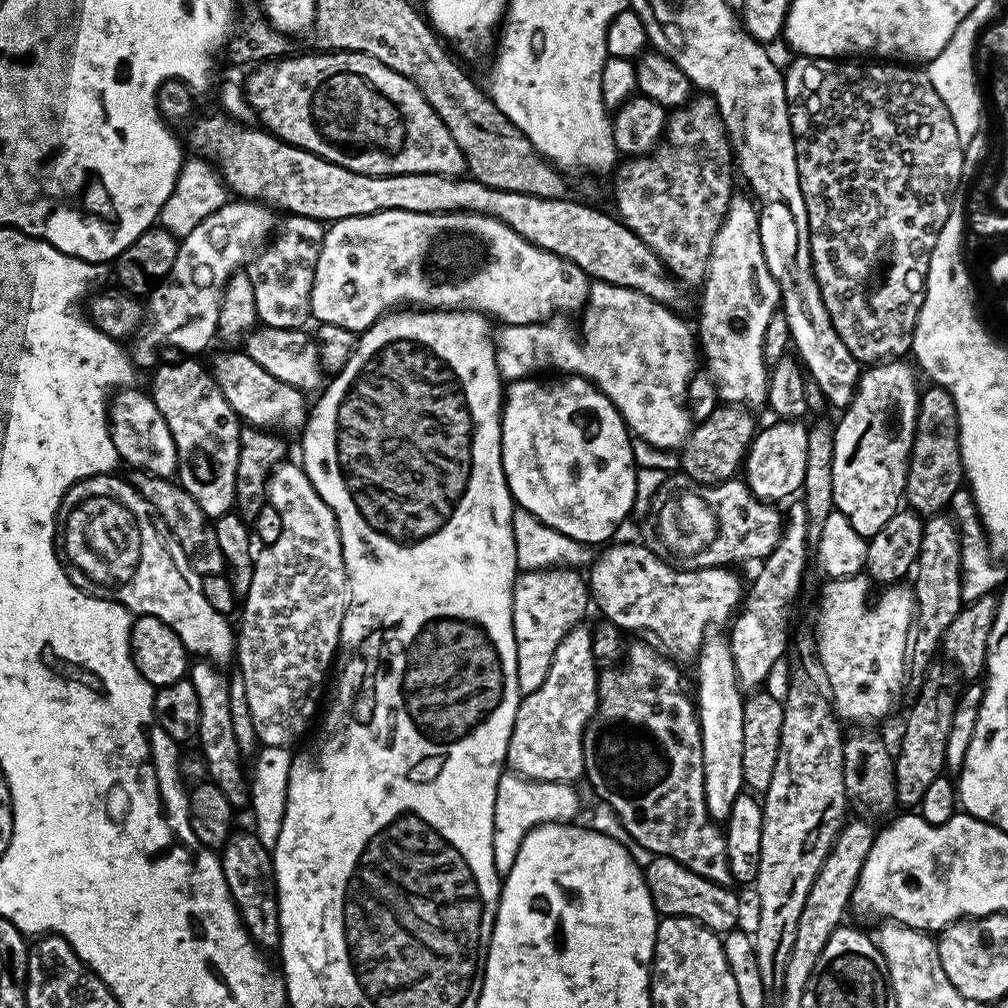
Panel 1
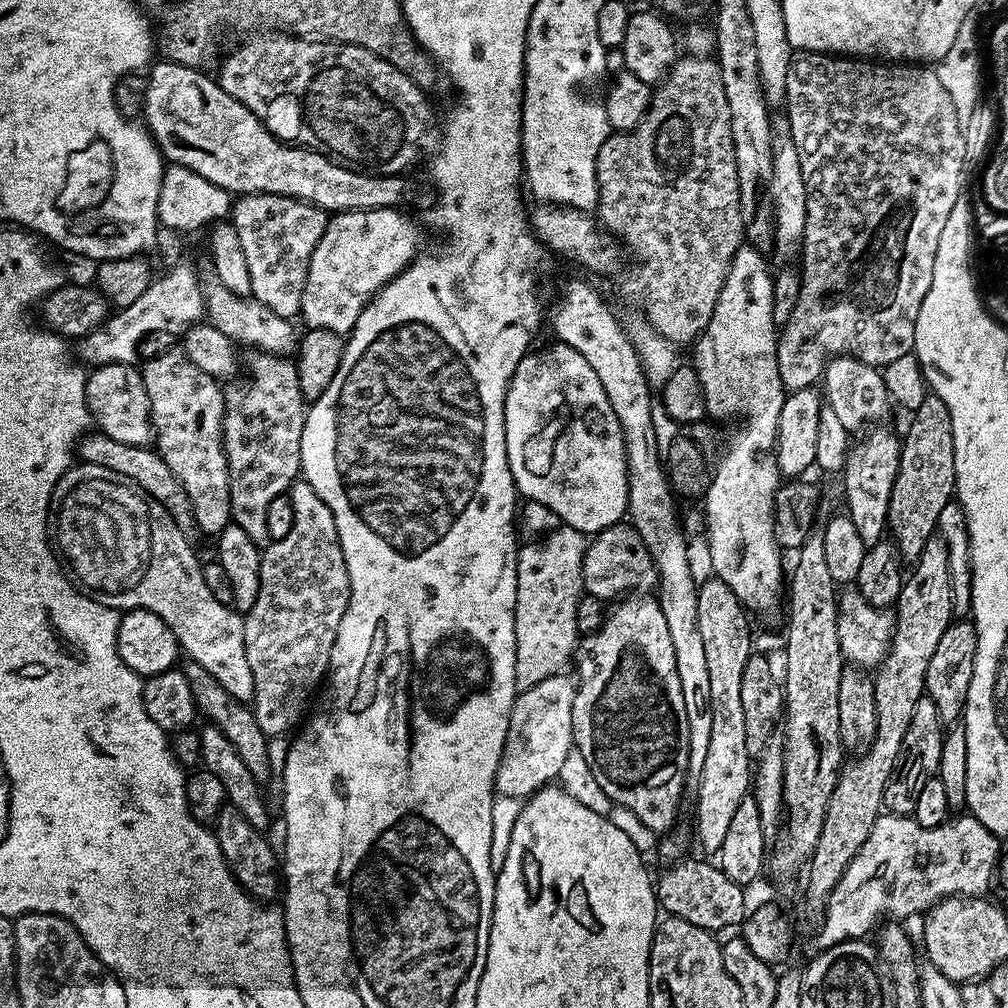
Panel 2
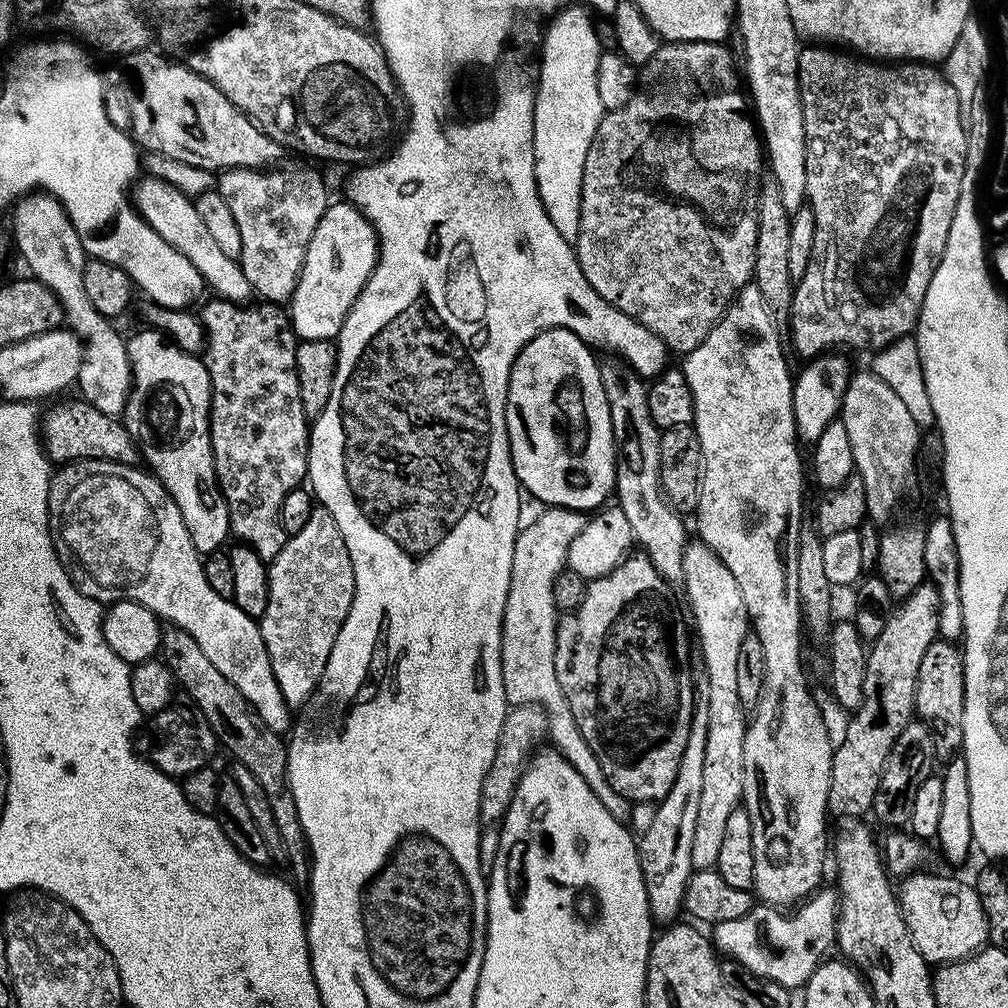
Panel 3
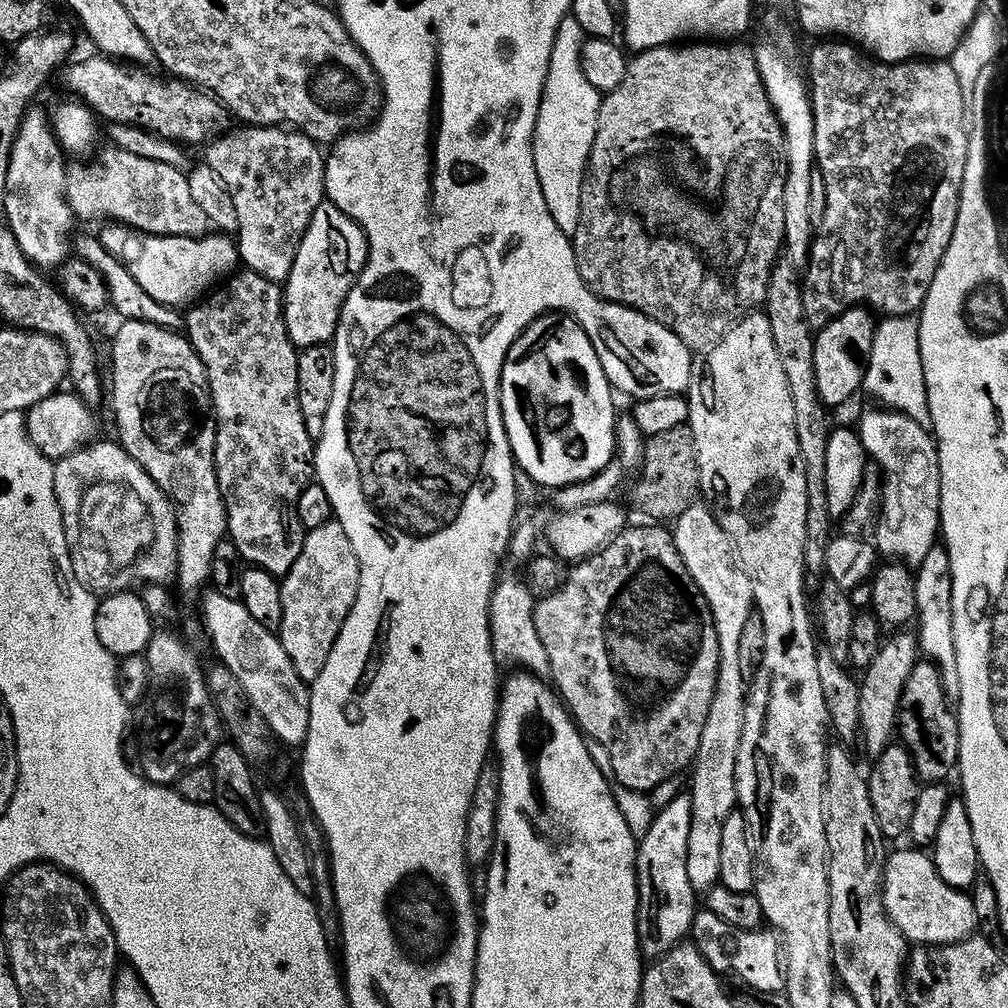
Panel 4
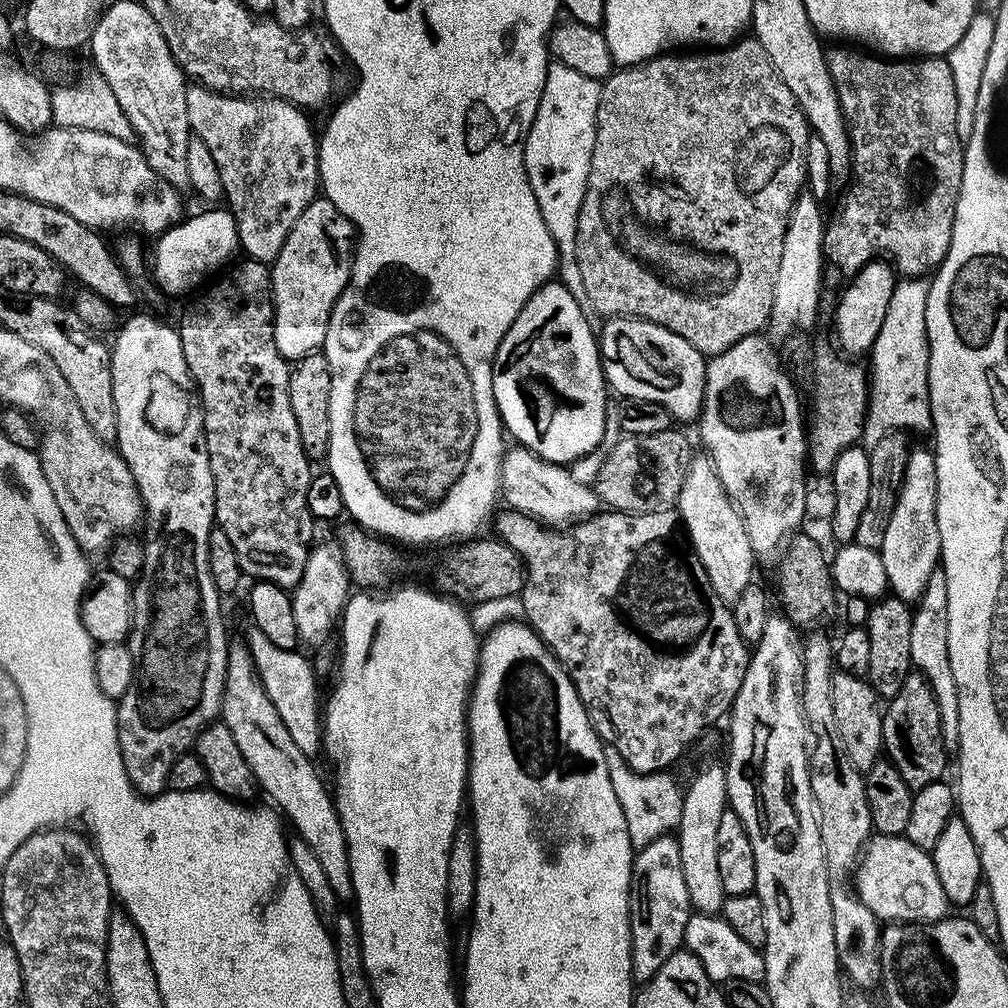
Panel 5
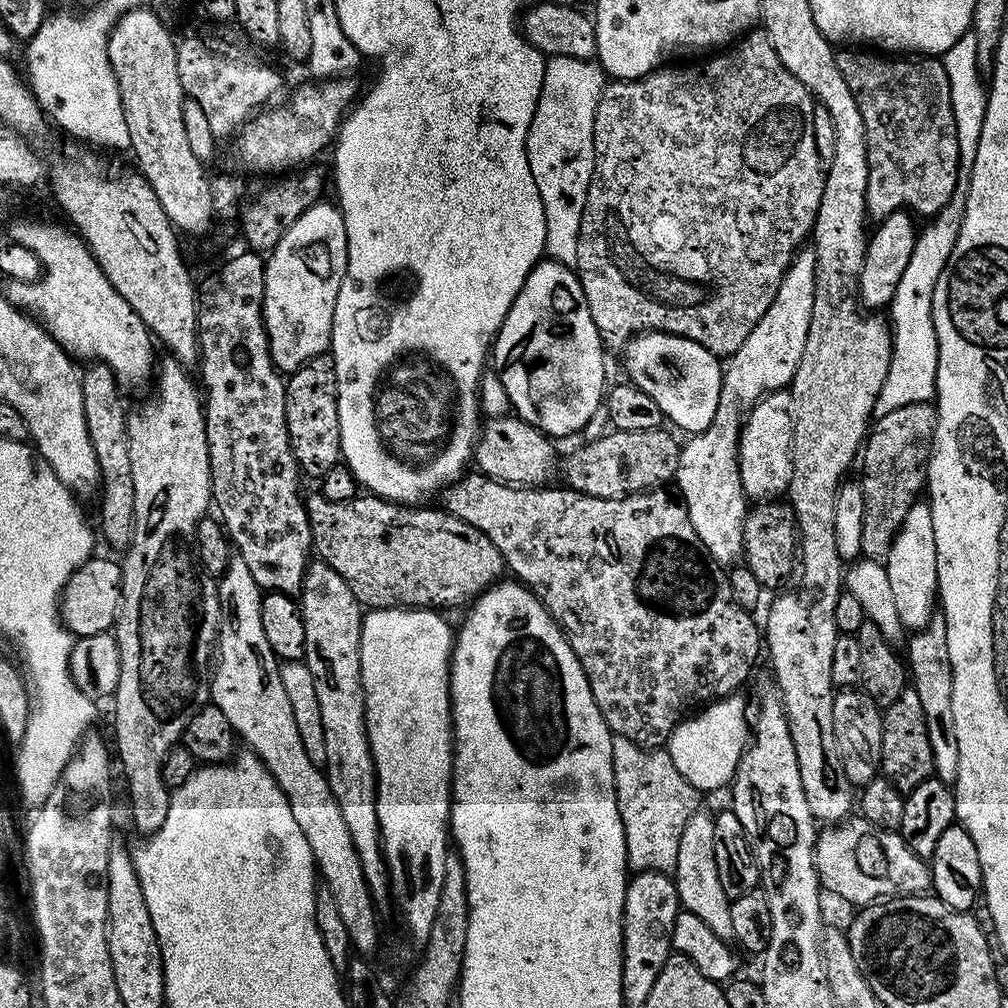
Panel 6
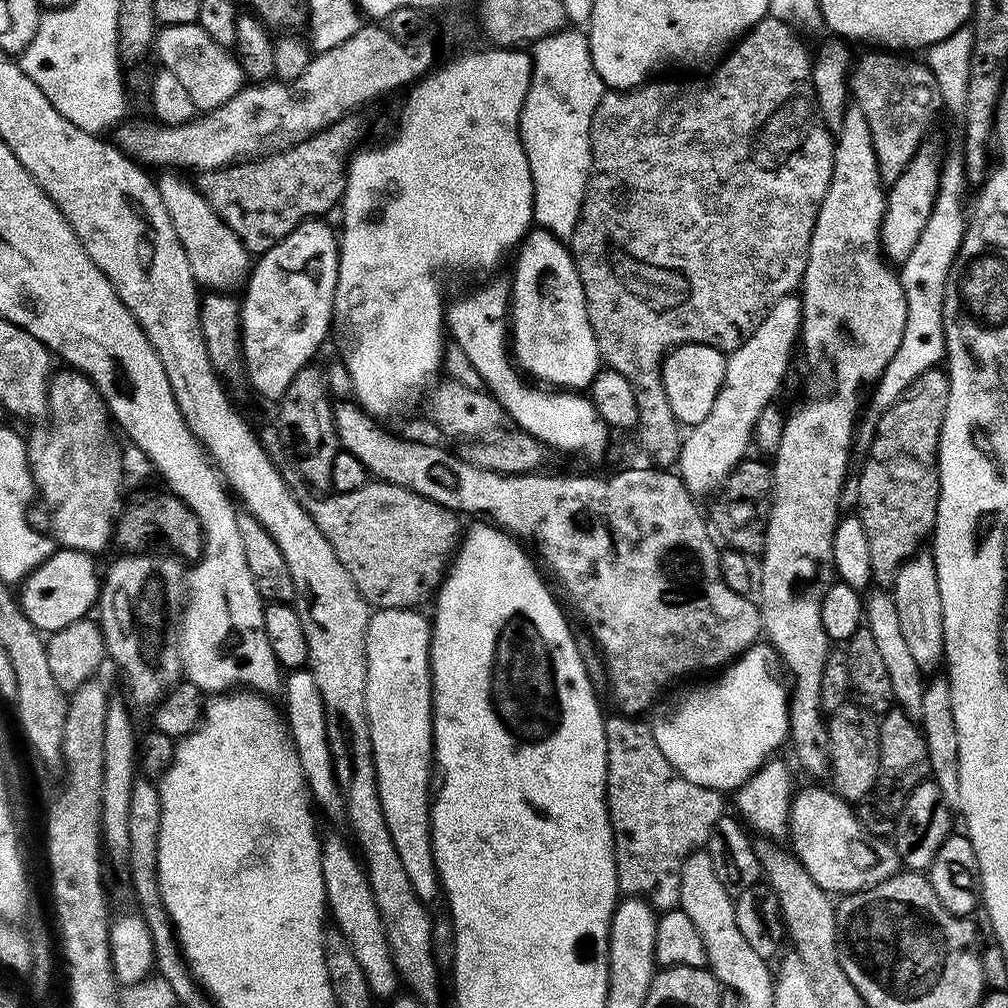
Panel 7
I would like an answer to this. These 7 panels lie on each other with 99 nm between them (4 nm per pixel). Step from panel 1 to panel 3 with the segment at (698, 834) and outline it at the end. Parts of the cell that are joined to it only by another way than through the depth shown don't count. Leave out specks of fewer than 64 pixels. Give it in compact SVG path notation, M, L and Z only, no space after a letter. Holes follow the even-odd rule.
M636 555L625 556L610 574L587 581L580 605L557 619L554 668L574 714L574 722L597 756L610 786L630 802L659 802L670 786L674 786L678 762L682 762L682 750L686 750L686 738L690 738L692 708L696 705L698 688L684 684L690 628L685 613L684 616L680 613L672 597L673 585L665 581L651 557Z

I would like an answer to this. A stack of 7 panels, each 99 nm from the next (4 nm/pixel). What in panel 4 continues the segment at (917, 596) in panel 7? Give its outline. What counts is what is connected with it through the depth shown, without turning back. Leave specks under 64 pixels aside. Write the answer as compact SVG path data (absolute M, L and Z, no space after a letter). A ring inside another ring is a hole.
M872 406L869 412L861 414L858 431L869 461L874 462L883 476L880 517L874 533L874 547L881 557L889 561L909 566L918 565L922 562L922 558L926 558L930 546L937 544L940 536L940 463L935 439L931 431L918 426L914 418L906 418L906 414L881 410L876 406Z

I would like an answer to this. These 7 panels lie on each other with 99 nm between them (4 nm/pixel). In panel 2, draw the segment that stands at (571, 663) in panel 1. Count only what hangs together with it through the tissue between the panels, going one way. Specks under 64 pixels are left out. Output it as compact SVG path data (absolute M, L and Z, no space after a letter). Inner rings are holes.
M566 675L548 677L517 695L510 710L506 742L496 771L496 796L509 796L521 801L557 779L566 756L574 749L572 711L576 682L571 675Z

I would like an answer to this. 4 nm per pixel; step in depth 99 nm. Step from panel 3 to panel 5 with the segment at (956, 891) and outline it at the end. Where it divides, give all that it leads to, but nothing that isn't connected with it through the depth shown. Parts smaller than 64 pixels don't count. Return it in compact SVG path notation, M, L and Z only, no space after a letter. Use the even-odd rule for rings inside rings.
M873 835L862 849L862 859L857 863L854 873L856 895L860 897L877 920L881 922L903 922L905 924L934 924L949 915L950 905L942 882L938 882L938 870L931 855L922 851L908 837Z

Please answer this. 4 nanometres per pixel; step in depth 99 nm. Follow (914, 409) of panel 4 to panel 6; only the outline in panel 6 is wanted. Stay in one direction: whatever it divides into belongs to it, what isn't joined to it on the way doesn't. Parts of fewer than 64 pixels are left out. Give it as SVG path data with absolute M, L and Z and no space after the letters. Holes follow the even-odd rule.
M957 190L943 210L931 217L928 224L919 229L914 246L914 254L910 254L910 262L902 279L898 282L898 290L894 290L894 298L890 305L890 327L892 329L892 357L890 370L886 370L886 382L882 382L882 390L874 402L873 417L890 414L890 410L899 410L902 406L910 406L910 402L929 402L936 394L936 375L938 374L938 334L934 330L934 286L938 286L938 278L954 250L954 242L958 242L960 228L964 225L964 207L966 195Z

